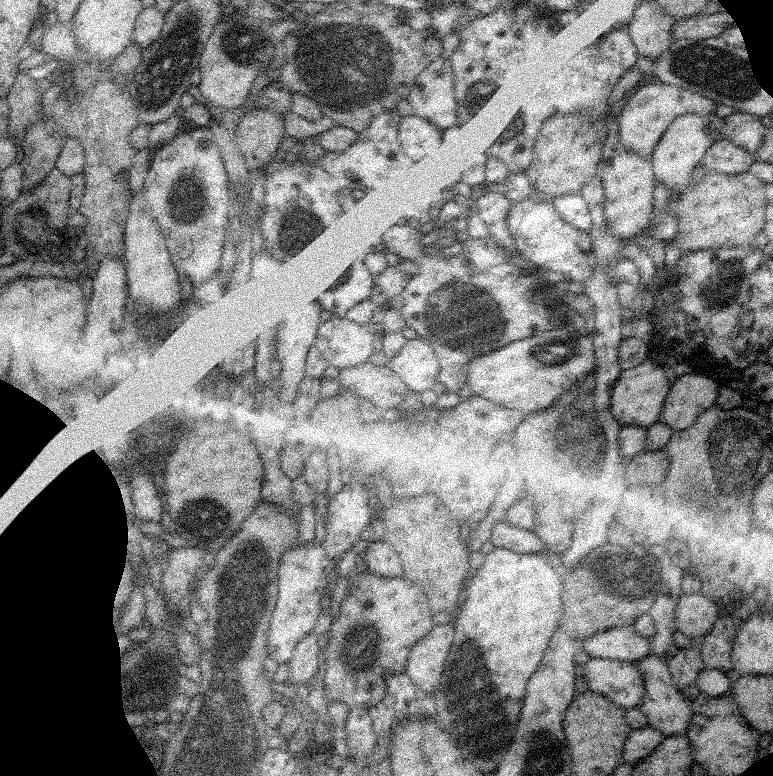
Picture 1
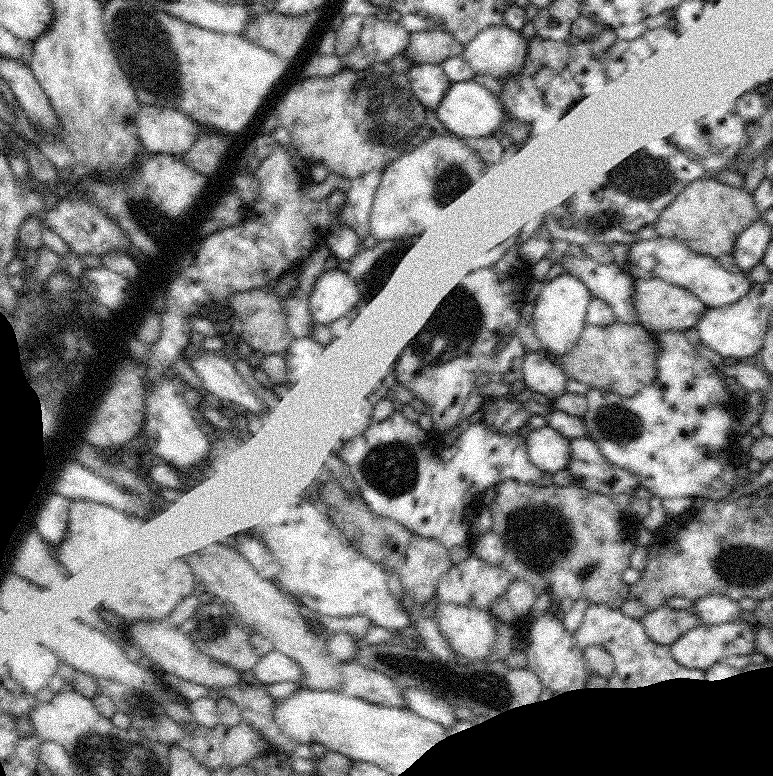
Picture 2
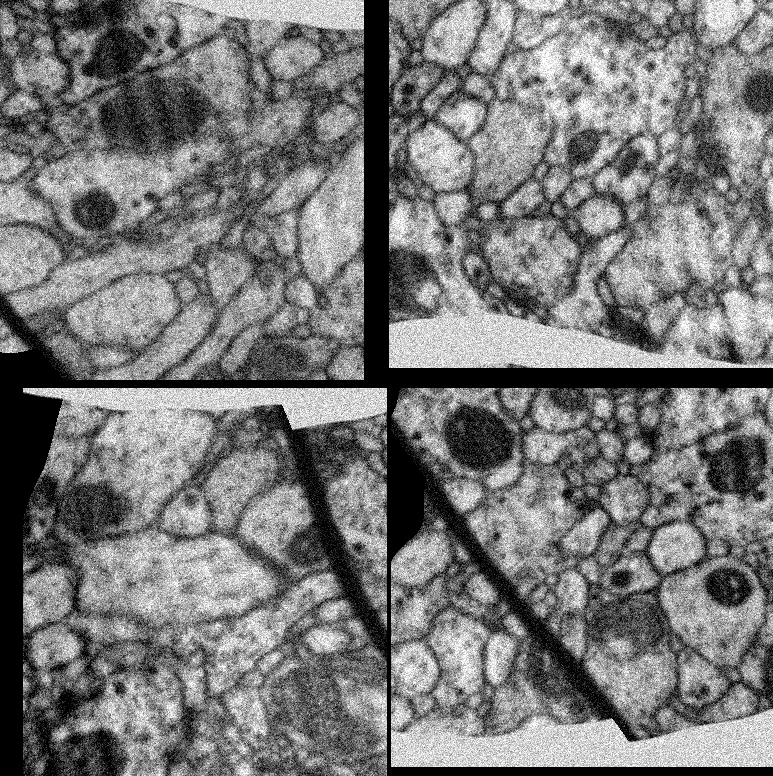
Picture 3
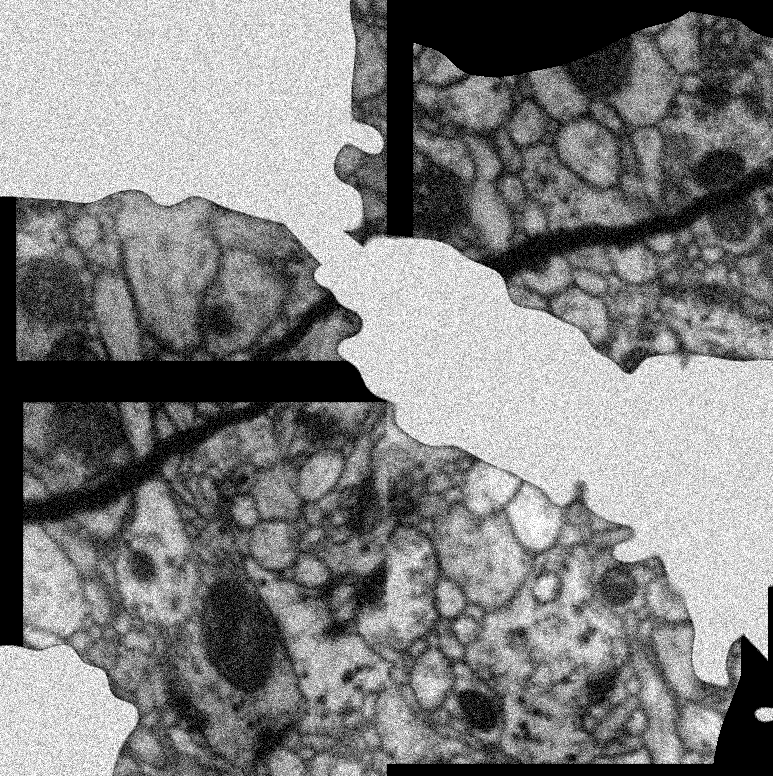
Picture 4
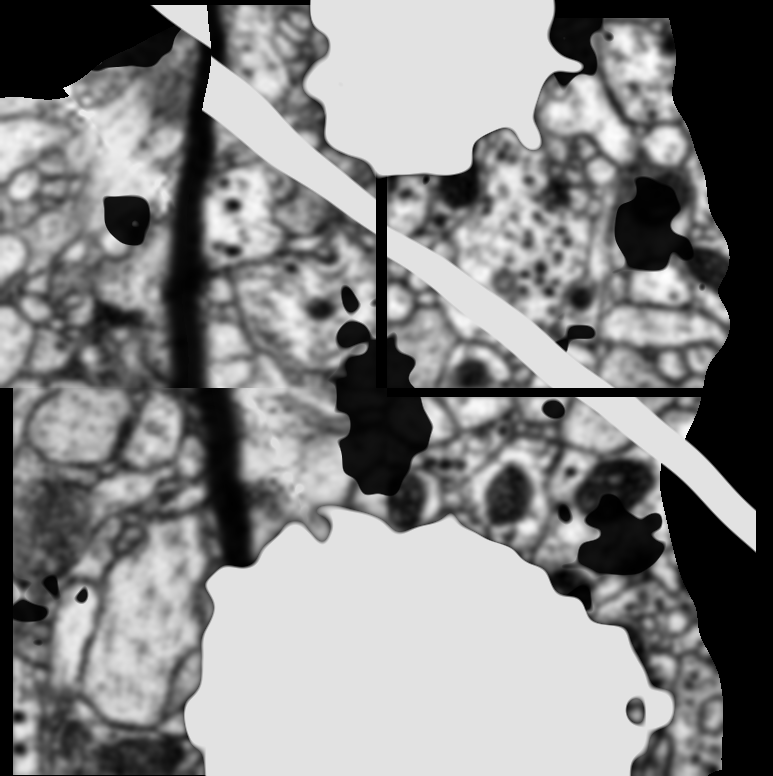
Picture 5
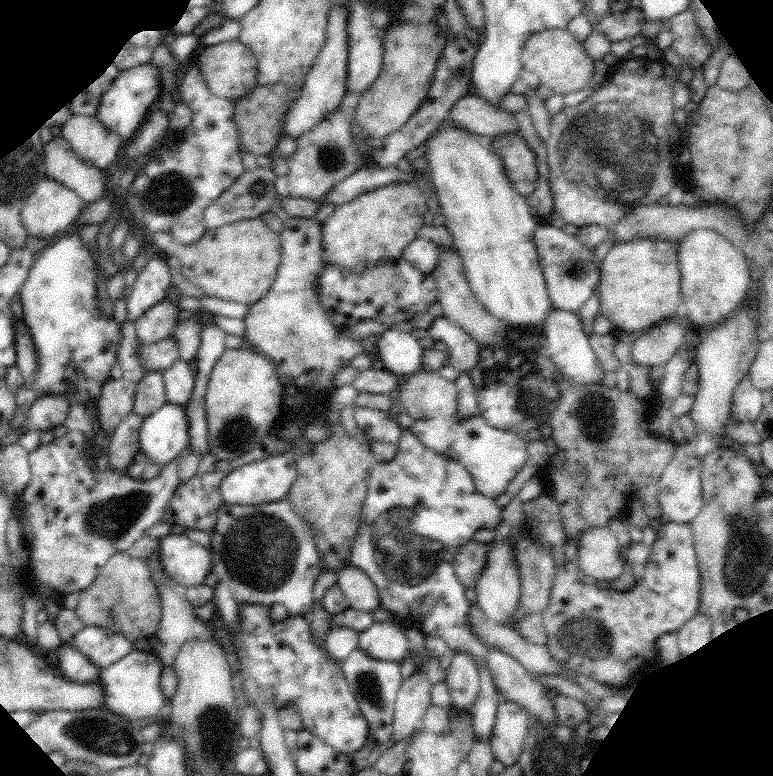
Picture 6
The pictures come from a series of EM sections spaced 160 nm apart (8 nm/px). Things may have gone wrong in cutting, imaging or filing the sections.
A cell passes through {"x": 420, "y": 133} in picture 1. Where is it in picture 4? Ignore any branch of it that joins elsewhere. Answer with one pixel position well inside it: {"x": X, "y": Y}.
{"x": 432, "y": 675}

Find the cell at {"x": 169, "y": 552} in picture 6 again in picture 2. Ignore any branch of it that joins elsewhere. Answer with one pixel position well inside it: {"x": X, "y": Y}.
{"x": 671, "y": 258}

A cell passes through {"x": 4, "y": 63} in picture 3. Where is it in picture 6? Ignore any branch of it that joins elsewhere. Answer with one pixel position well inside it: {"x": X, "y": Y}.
{"x": 425, "y": 395}

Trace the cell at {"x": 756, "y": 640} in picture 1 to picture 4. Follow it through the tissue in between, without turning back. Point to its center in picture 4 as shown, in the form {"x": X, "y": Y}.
{"x": 591, "y": 150}

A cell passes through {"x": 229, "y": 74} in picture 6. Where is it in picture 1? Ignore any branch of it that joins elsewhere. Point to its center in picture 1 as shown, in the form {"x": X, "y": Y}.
{"x": 595, "y": 727}

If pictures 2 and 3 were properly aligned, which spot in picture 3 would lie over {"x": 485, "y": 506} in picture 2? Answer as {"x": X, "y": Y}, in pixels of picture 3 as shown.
{"x": 616, "y": 311}

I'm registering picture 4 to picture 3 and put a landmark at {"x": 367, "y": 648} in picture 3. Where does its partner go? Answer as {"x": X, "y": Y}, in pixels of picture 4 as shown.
{"x": 109, "y": 409}

